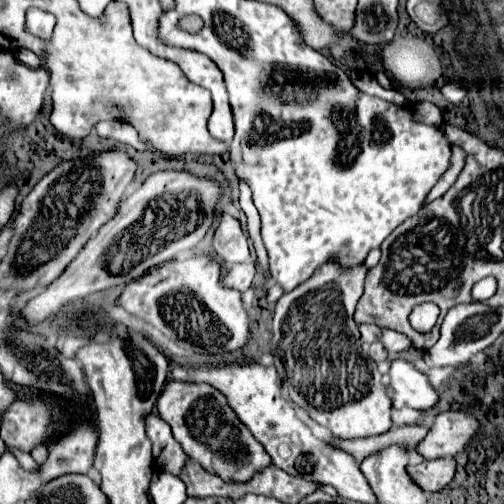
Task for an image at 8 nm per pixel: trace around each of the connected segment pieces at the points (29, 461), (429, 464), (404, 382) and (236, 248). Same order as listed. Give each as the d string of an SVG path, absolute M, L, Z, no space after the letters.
M10 448L9 451L17 458L19 464L21 464L26 470L35 471L39 467L30 454L14 448Z
M453 458L423 460L409 464L407 472L421 488L425 488L425 492L441 492L453 482L457 472L457 462Z
M393 360L389 370L389 390L393 408L415 408L431 410L439 402L439 394L433 390L429 378L405 360Z
M229 214L221 216L221 224L215 230L213 238L213 248L225 260L225 264L247 262L251 256L247 236L243 234L239 222Z

